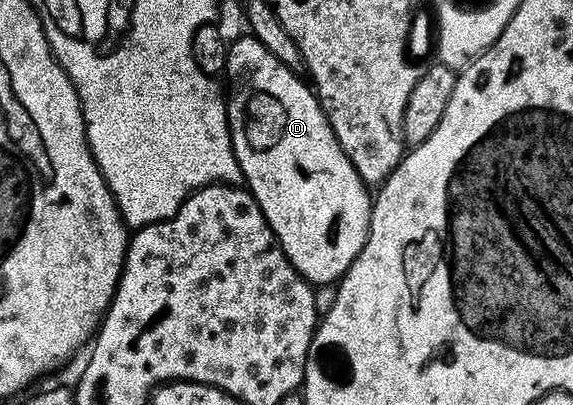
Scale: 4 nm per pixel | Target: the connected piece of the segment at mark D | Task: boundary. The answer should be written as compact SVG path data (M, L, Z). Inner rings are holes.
M253 36L245 37L238 38L235 42L233 39L229 43L230 51L228 52L228 60L224 71L225 77L230 77L231 90L228 90L228 97L226 98L226 119L230 125L230 139L234 145L234 155L240 164L242 176L250 195L260 204L260 208L264 212L264 220L268 220L268 224L272 228L284 256L288 256L292 268L296 268L298 275L315 287L329 286L337 283L346 275L348 268L364 248L366 237L370 234L371 191L366 183L362 181L362 177L356 172L352 160L348 160L344 148L340 148L340 140L336 140L336 132L332 132L332 124L328 124L326 113L322 111L322 106L318 102L317 93L305 81L302 83L294 75L297 73L291 67L284 65L280 60L276 60L276 56L272 56L272 52L268 52L268 48L264 48L264 44L260 44L260 40L256 40Z

